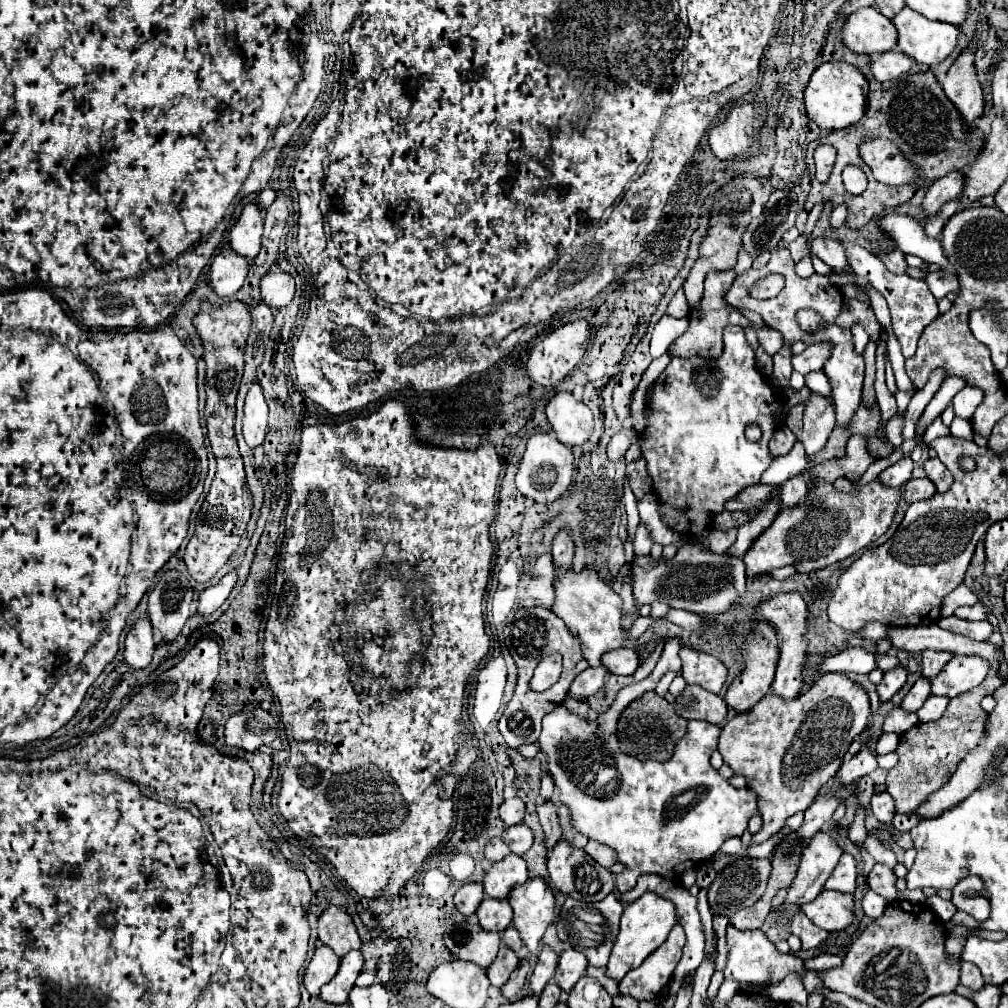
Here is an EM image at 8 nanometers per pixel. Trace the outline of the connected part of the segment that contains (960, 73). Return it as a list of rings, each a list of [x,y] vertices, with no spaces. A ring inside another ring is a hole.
[[[973,44],[949,68],[947,78],[943,82],[943,90],[947,98],[955,104],[955,108],[961,112],[967,130],[975,130],[977,120],[983,116],[985,100],[973,66]]]

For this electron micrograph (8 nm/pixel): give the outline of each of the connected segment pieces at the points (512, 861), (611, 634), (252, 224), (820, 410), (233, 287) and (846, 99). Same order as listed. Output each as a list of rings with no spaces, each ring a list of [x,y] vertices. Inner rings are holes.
[[[509,854],[499,862],[493,862],[491,870],[485,874],[483,886],[485,894],[491,898],[507,898],[511,888],[523,884],[529,878],[525,860],[517,854]]]
[[[585,568],[579,574],[573,570],[557,574],[553,612],[567,622],[571,634],[583,644],[583,654],[589,664],[601,664],[601,656],[609,650],[621,648],[627,638],[621,616],[621,596],[613,592],[593,568]]]
[[[257,200],[249,202],[237,224],[233,226],[231,234],[229,234],[229,246],[237,252],[247,256],[249,260],[253,260],[261,248],[261,232],[263,232],[263,208],[257,208]]]
[[[811,394],[811,398],[805,402],[803,432],[801,432],[805,454],[807,456],[819,454],[825,448],[833,428],[835,428],[833,404],[823,396]]]
[[[221,248],[219,254],[215,256],[215,260],[211,262],[211,286],[219,296],[231,296],[235,294],[249,272],[251,264],[247,264],[247,260],[243,260],[243,256],[235,256],[235,252],[231,252],[231,248]]]
[[[821,64],[811,76],[805,90],[805,110],[811,122],[825,130],[839,130],[851,124],[857,124],[867,112],[867,94],[869,82],[851,64]]]

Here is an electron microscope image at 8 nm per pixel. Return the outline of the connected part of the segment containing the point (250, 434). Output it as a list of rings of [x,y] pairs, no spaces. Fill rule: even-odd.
[[[253,382],[245,398],[245,416],[243,416],[243,436],[249,448],[261,446],[267,432],[267,402],[259,382]]]

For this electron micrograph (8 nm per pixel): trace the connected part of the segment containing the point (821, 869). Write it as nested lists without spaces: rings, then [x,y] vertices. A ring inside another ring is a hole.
[[[817,832],[803,850],[799,870],[791,888],[787,890],[785,904],[801,906],[815,900],[823,890],[825,880],[831,876],[835,864],[839,862],[841,854],[843,850],[837,846],[833,836]]]

